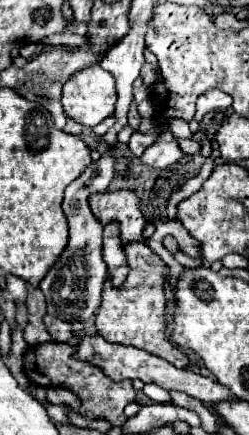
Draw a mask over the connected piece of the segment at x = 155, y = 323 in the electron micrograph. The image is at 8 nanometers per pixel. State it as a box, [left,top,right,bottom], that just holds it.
[95,243,189,369]

